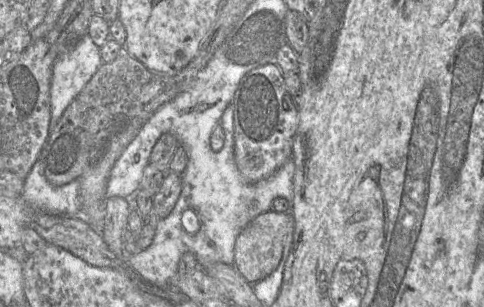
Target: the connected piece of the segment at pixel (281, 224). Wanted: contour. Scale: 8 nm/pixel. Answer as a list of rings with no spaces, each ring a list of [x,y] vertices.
[[[273,208],[258,215],[238,235],[234,265],[248,283],[255,284],[277,269],[283,255],[284,240],[293,223],[291,213],[277,212]]]

